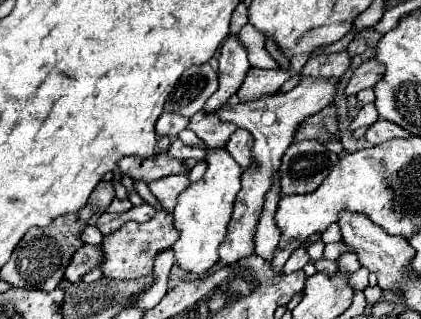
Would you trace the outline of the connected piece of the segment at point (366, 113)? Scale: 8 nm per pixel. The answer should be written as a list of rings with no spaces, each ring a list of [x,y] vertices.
[[[368,103],[368,105],[362,107],[362,111],[358,113],[358,117],[350,123],[350,129],[354,131],[354,129],[358,129],[362,125],[372,125],[376,119],[378,119],[378,111],[376,111],[374,103]]]

